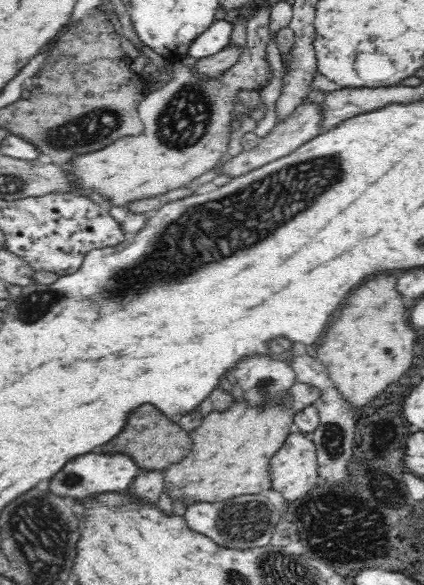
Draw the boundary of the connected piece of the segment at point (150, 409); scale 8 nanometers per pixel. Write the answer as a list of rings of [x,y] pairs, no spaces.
[[[142,406],[142,410],[138,410],[138,414],[134,414],[134,418],[130,418],[130,426],[126,426],[124,432],[118,434],[118,438],[114,438],[114,442],[110,442],[110,446],[102,448],[104,450],[102,454],[126,454],[126,456],[132,458],[134,465],[138,466],[138,472],[141,468],[146,472],[164,471],[171,465],[178,465],[178,462],[184,460],[191,448],[192,441],[188,432],[182,430],[172,419],[166,418],[164,414],[158,414],[158,410],[154,410],[154,406]]]

